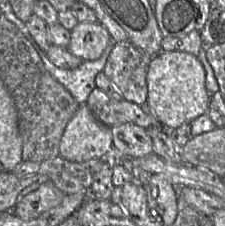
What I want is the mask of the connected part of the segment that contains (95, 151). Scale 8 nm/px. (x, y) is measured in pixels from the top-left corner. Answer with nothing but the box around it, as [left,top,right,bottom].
[60,104,116,163]

